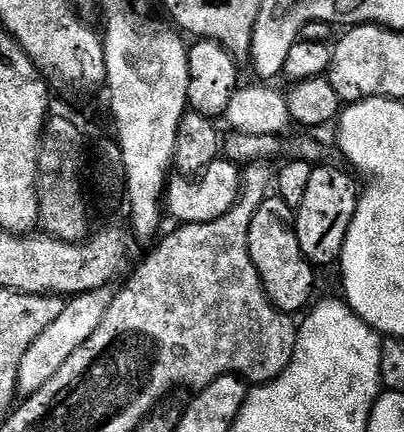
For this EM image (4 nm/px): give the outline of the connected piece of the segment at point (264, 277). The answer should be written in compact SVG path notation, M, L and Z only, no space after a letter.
M281 203L279 212L271 210L275 218L275 232L265 234L265 244L259 242L255 236L255 256L250 256L253 266L257 268L259 279L266 290L267 298L276 310L286 314L294 314L304 307L306 309L310 303L310 296L313 290L315 278L313 276L314 267L311 262L304 257L301 241L294 229L287 224L285 215L290 213L290 207L286 203Z

